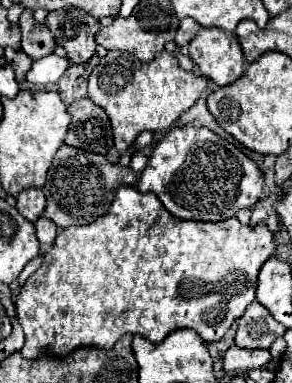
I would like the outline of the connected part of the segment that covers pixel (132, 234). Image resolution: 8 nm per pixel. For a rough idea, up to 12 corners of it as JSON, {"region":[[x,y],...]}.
{"region":[[153,193],[63,229],[17,299],[21,355],[219,341],[275,253],[265,223]]}

